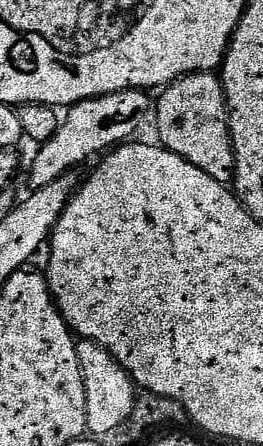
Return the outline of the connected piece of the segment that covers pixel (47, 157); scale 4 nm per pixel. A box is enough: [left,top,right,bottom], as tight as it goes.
[28,88,152,191]

